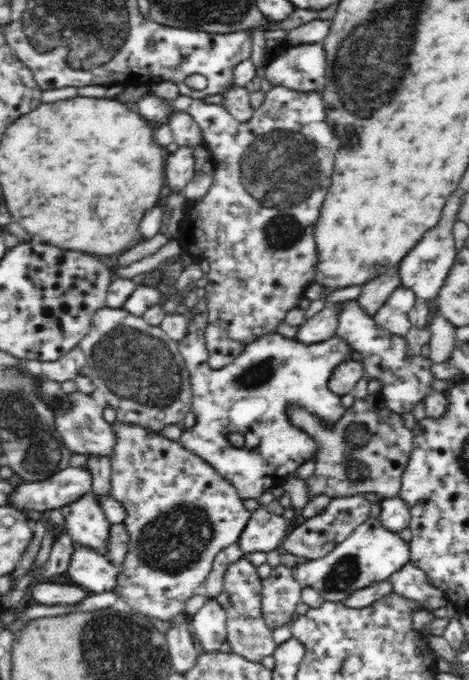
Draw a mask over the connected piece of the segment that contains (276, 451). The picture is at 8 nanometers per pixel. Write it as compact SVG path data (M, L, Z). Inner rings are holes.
M200 300L194 318L190 320L190 334L184 336L184 340L178 342L178 350L182 360L186 363L192 389L192 410L196 414L195 426L183 432L180 443L188 450L195 451L215 471L227 478L232 486L239 490L240 498L257 499L264 491L270 491L271 485L277 477L286 478L296 472L296 469L307 460L314 459L318 454L317 446L304 430L292 425L287 417L286 407L289 404L300 404L312 415L318 415L320 419L334 424L345 414L345 408L340 398L333 394L328 387L330 376L344 360L351 360L348 343L338 336L316 343L302 343L294 338L286 338L277 332L265 334L256 339L254 344L229 363L229 366L212 368L208 362L209 352L205 343L206 301ZM231 433L240 433L244 436L245 444L242 448L232 446L227 438Z

